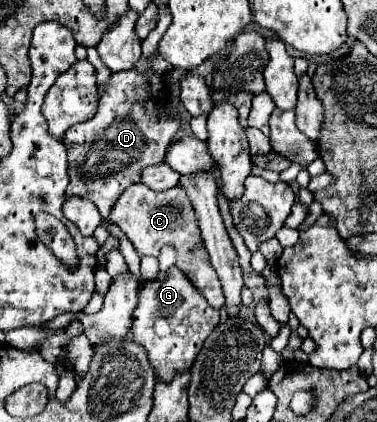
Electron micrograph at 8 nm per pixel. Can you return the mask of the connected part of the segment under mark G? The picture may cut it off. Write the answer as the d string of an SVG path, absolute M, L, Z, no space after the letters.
M171 266L159 272L153 280L145 280L139 290L139 302L133 312L131 334L135 342L145 346L155 374L165 382L171 380L175 372L187 370L201 350L203 340L219 324L219 312L209 306L209 302L193 288L189 278Z

